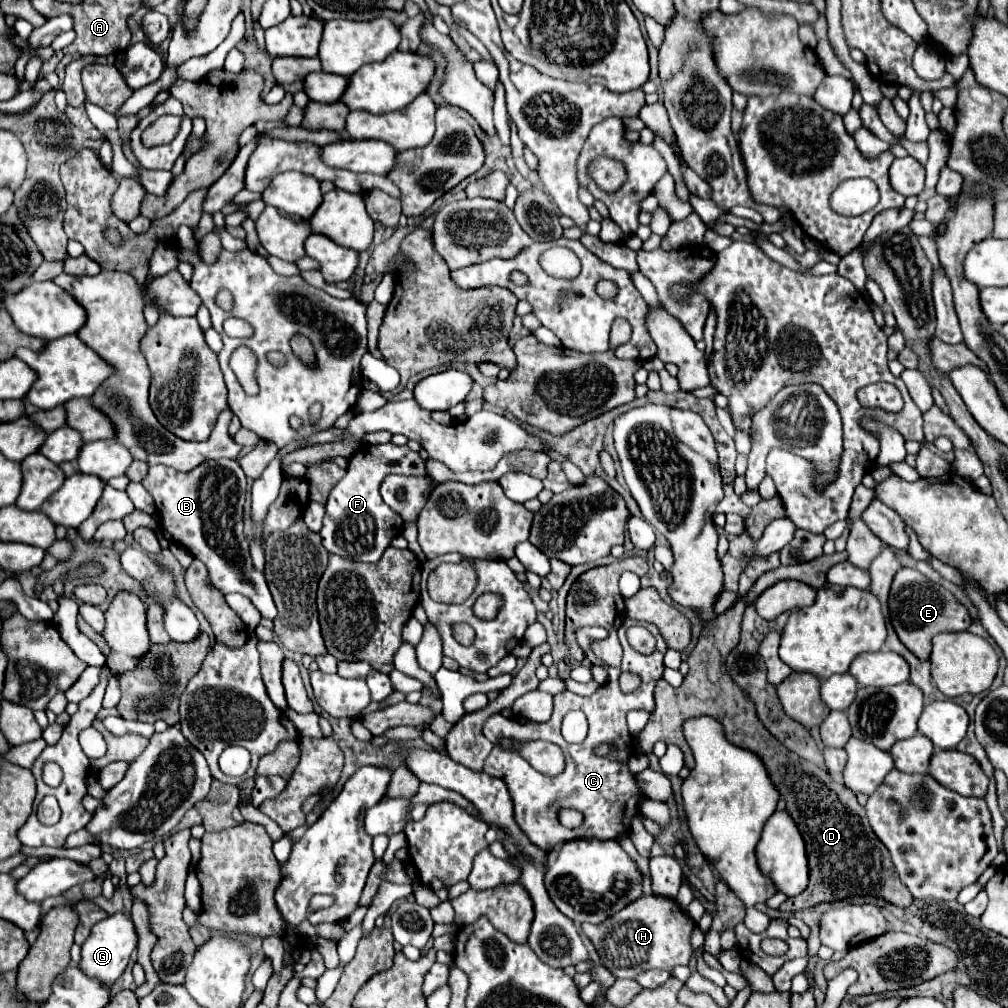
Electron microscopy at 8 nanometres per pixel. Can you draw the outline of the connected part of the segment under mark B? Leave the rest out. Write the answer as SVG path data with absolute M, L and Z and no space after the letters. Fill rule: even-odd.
M220 458L206 460L190 472L180 472L168 466L150 466L144 488L152 494L162 528L166 528L178 544L208 566L212 584L222 592L238 592L248 596L264 618L274 620L278 610L264 580L250 560L248 542L242 534L242 508L246 496L246 476L238 460Z

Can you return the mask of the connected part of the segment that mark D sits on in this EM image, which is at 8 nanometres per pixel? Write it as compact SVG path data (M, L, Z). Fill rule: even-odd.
M832 554L832 556L820 556L812 562L794 564L794 566L780 566L772 572L764 572L752 584L752 588L746 592L746 596L740 596L730 610L716 616L706 624L702 630L702 636L688 656L690 672L684 678L682 686L674 688L668 682L660 680L656 684L656 710L650 714L648 724L636 738L636 748L640 752L650 752L654 742L662 740L666 744L676 744L684 752L684 762L692 770L694 768L694 756L690 746L686 744L682 736L682 722L696 714L724 714L724 726L726 736L732 744L754 752L766 766L768 776L776 790L780 792L780 798L786 800L786 812L796 822L800 834L804 836L806 844L806 858L810 868L810 880L808 888L788 898L782 906L782 914L790 914L802 908L810 908L822 902L840 902L852 896L876 896L886 902L892 902L898 908L908 908L908 904L914 900L912 894L904 884L900 884L900 878L896 876L896 870L892 866L892 860L888 856L888 848L880 844L878 836L872 832L866 810L858 804L856 794L848 790L846 786L840 786L832 780L832 776L822 770L820 766L800 758L798 754L790 752L784 744L780 744L756 718L752 700L732 682L732 678L724 670L724 660L730 654L730 650L738 644L740 638L740 622L744 608L752 604L766 588L780 580L800 580L804 584L810 584L812 588L822 588L826 584L826 572L838 564L844 562L846 554Z

